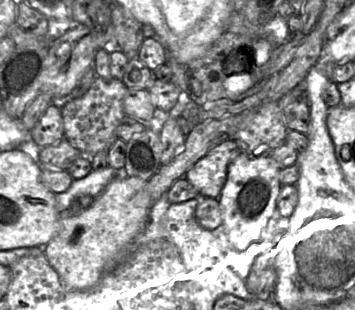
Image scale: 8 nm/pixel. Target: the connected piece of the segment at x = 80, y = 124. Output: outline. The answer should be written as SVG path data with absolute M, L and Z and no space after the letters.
M95 77L89 90L79 98L68 98L61 102L64 138L82 155L93 156L108 150L117 139L116 130L125 115L123 100L127 87L120 79Z

